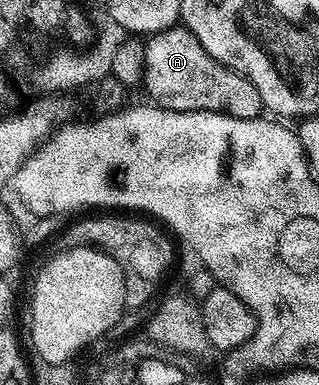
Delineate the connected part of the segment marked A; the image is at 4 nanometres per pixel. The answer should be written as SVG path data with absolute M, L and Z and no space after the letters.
M175 26L164 29L147 37L145 48L145 64L142 87L148 91L147 99L157 108L174 110L175 112L221 112L239 120L257 119L265 111L262 98L258 98L258 90L242 74L230 70L222 62L210 58L206 50L202 50L202 42L186 27Z

